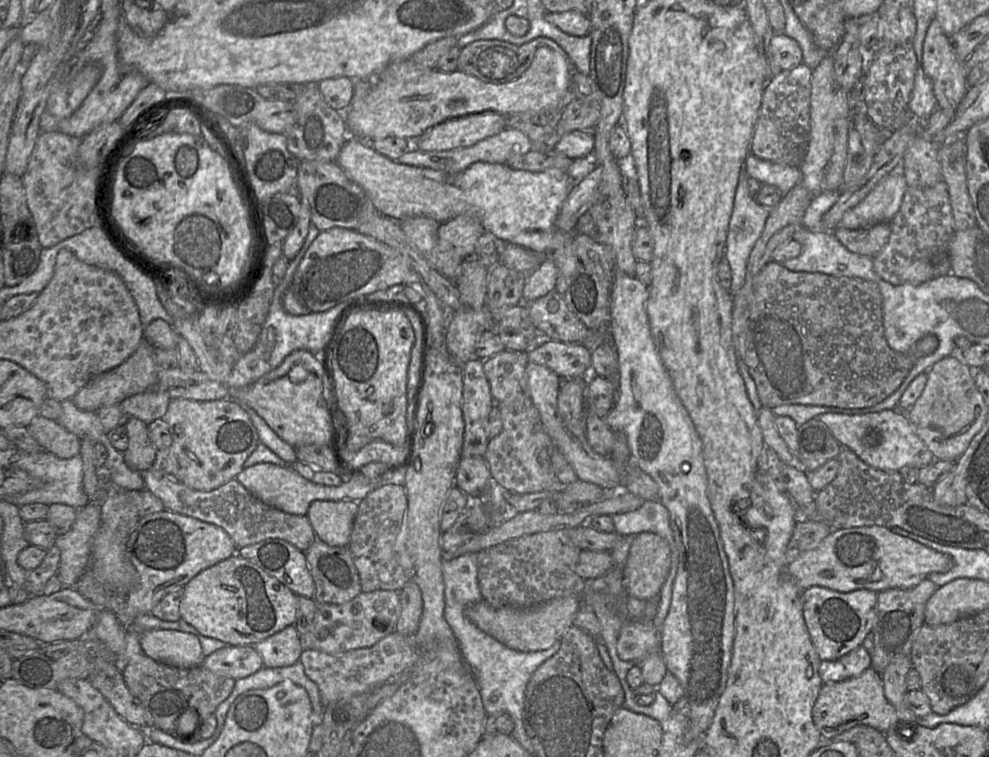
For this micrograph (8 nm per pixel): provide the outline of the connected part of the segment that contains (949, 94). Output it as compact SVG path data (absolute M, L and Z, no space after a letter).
M937 18L930 23L923 45L922 66L925 75L931 80L933 92L939 109L956 113L961 101L966 95L968 69L962 62L952 45L950 38L943 31Z

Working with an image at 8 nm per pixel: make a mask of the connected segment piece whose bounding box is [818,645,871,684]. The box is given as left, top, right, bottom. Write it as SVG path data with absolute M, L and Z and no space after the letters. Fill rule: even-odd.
M860 645L836 660L821 661L818 673L825 684L857 677L868 668L871 668L871 655Z

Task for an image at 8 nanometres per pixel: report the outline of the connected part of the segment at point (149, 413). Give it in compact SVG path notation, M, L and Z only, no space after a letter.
M148 390L124 399L120 409L125 417L135 417L147 425L162 419L167 412L171 398L167 392Z

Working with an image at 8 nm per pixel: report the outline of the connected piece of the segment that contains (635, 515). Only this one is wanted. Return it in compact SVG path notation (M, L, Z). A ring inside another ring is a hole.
M646 500L637 510L614 514L611 517L615 532L620 536L652 532L661 536L671 551L676 550L669 512L660 501Z

